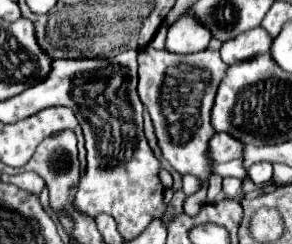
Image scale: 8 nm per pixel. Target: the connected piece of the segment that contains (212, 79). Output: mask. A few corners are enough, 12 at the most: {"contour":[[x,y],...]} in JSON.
{"contour":[[138,54],[138,94],[162,156],[210,178],[210,108],[226,68],[220,54]]}

